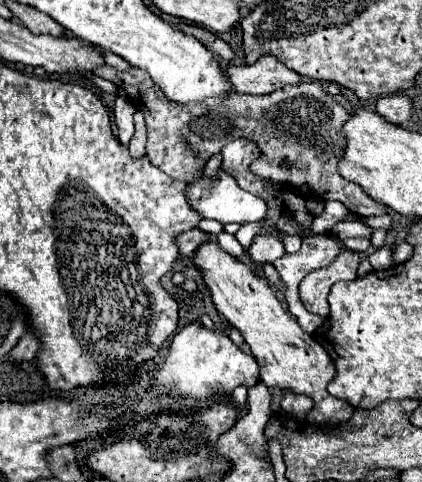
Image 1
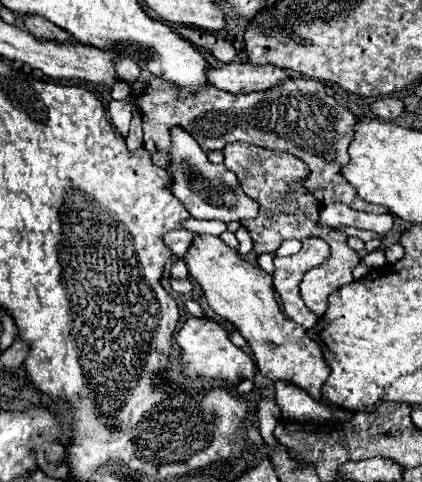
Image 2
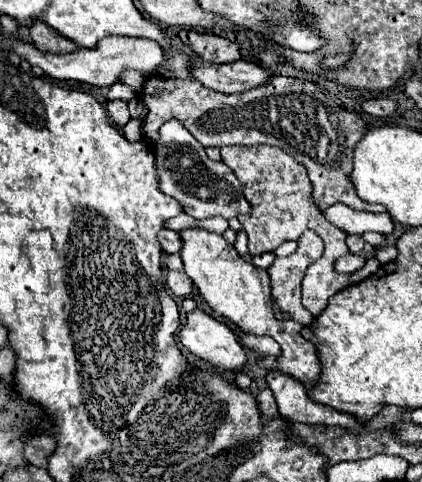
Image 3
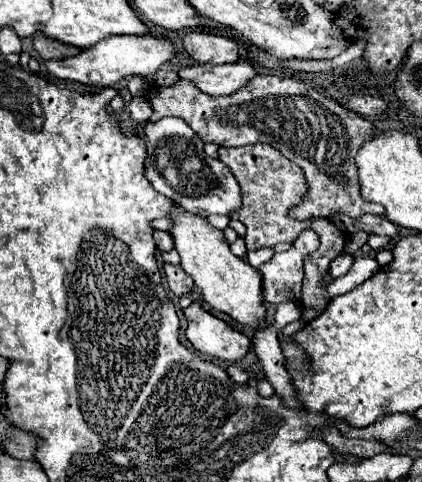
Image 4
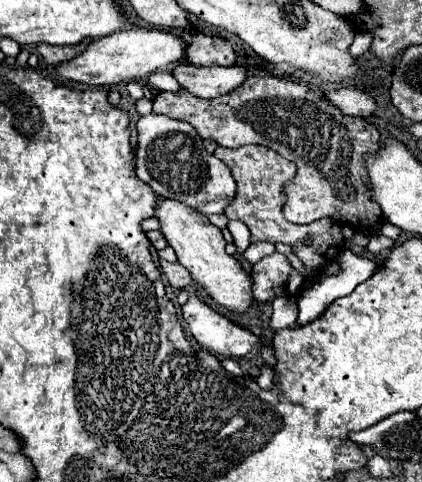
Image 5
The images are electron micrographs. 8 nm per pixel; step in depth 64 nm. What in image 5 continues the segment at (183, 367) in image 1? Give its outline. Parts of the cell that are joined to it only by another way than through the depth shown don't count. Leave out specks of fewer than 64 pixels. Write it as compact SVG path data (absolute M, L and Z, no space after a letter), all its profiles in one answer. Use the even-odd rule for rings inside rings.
M190 296L182 306L182 318L188 322L198 344L216 356L246 356L260 340L250 330L212 310L198 296Z

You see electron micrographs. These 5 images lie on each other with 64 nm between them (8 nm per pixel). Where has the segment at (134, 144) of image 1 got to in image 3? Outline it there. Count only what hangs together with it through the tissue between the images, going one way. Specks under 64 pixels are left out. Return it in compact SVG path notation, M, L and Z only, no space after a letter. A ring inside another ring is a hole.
M130 120L126 126L124 126L124 134L130 142L136 142L142 138L142 122L140 120Z

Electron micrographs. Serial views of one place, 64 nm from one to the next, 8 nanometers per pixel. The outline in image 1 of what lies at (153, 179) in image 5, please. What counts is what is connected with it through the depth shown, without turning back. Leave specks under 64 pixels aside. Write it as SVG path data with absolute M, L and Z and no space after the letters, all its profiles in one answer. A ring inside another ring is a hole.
M222 168L216 172L214 180L190 180L186 186L186 196L188 196L188 204L192 206L192 210L196 210L200 216L208 218L208 220L218 220L222 224L228 222L238 222L238 224L246 224L246 222L258 222L266 216L266 204L264 200L260 200L258 196L252 196L250 192L242 190L234 176L230 176L228 172L224 172Z

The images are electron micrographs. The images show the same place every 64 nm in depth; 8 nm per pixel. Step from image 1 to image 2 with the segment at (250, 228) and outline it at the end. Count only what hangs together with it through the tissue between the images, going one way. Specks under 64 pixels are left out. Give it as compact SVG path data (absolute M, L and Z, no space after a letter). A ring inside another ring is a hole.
M240 228L240 230L236 232L236 238L238 238L238 252L240 252L240 254L248 254L248 252L252 250L252 240L250 240L248 232L246 232L244 228Z

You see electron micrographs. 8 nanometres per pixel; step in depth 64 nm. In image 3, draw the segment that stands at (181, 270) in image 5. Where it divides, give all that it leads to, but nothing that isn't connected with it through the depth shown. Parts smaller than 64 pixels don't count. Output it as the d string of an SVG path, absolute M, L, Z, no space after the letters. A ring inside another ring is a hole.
M168 270L168 280L166 280L168 288L176 294L176 296L188 296L190 294L190 278L184 272L174 272Z

